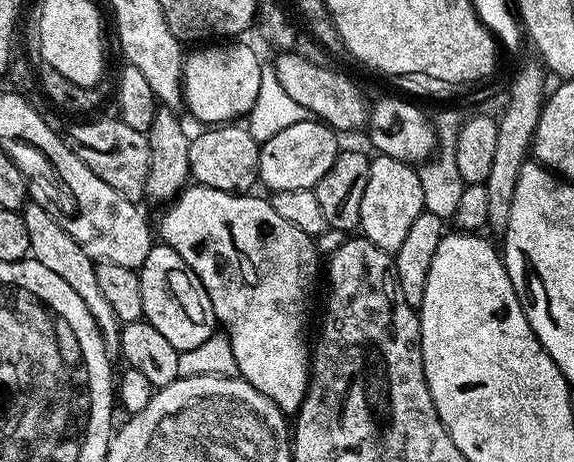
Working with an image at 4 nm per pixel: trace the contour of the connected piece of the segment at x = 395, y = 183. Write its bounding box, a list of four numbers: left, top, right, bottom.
[359,155,424,254]

